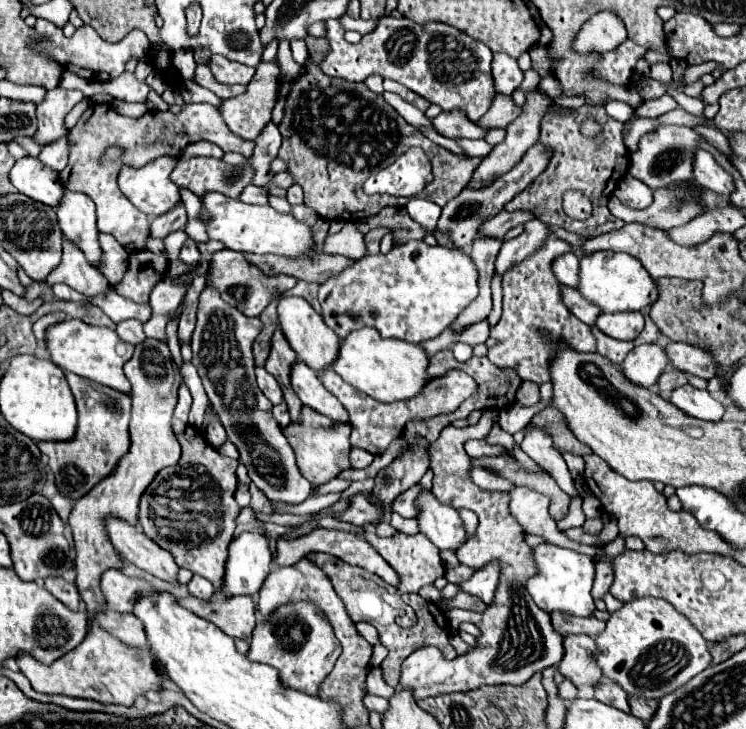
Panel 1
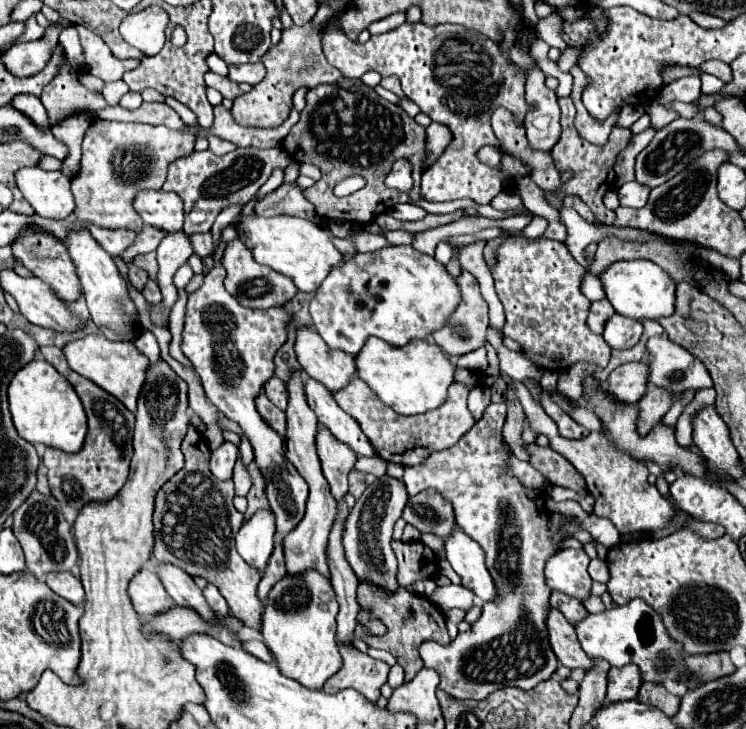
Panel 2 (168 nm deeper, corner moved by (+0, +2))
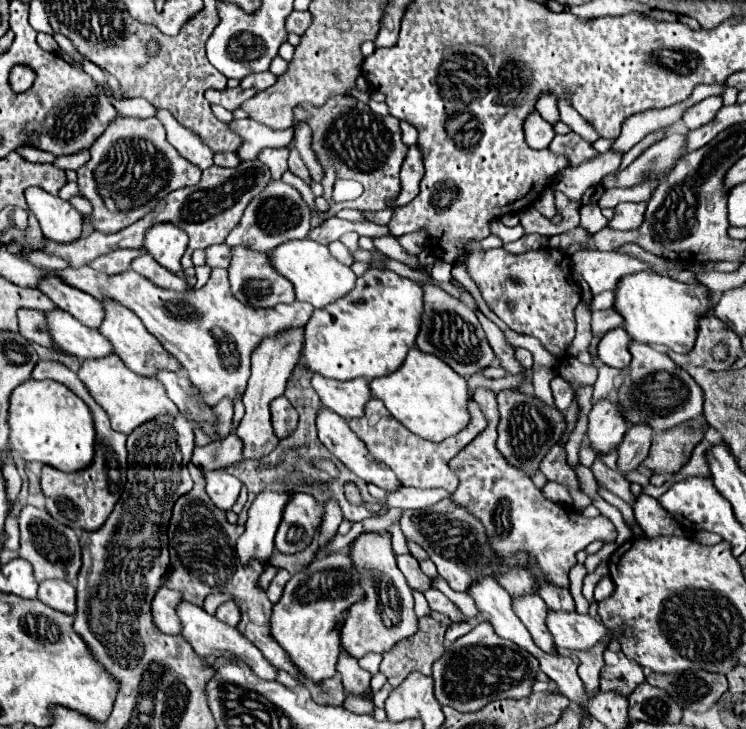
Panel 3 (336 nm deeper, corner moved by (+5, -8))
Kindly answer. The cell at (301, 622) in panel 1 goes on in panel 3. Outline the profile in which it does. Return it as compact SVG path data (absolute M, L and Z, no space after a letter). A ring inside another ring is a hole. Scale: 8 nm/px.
M348 552L318 556L312 564L308 564L308 568L304 568L304 572L298 572L286 582L282 598L272 608L270 632L306 680L318 684L336 676L340 614L360 596L362 590L352 572Z

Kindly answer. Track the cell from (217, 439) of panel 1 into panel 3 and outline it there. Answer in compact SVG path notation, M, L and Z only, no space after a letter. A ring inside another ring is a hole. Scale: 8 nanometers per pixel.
M226 470L206 472L206 492L212 498L212 502L218 508L224 508L226 512L236 502L238 494L240 494L240 486L242 486L242 482Z

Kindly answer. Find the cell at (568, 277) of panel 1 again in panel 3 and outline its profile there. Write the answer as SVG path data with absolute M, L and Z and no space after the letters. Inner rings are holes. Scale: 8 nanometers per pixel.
M602 292L592 296L592 310L602 310L612 306L612 292Z

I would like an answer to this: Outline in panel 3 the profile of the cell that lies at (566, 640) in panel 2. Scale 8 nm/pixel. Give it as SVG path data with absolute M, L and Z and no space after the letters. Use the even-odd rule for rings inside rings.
M538 594L524 596L524 600L514 600L514 610L516 610L516 616L522 620L522 624L526 626L526 630L530 632L534 644L540 646L544 652L554 654L556 644L546 626L548 606L544 604L544 600Z

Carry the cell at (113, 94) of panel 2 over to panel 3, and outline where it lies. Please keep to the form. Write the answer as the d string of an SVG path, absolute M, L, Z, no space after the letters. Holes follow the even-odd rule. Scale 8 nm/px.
M84 150L84 152L78 152L78 154L72 154L72 156L60 156L54 160L54 166L58 166L60 170L78 170L84 162L88 162L90 158L90 150Z

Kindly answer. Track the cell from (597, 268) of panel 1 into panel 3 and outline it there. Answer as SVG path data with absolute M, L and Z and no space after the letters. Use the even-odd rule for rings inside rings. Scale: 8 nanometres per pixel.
M656 272L628 274L614 290L614 310L622 314L624 328L632 340L662 344L680 354L692 350L696 340L696 318L700 318L708 308L712 308L712 302L708 300L706 288L684 284Z

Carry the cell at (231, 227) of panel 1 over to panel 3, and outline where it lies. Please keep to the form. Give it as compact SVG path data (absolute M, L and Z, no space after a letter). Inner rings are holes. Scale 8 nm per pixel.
M310 238L288 240L276 246L274 250L268 252L268 260L278 274L292 282L296 290L296 300L308 302L314 308L324 308L324 304L330 304L330 300L338 300L340 296L344 296L344 292L350 292L352 284L356 282L356 274L348 266L338 262L328 252L328 246L318 244Z

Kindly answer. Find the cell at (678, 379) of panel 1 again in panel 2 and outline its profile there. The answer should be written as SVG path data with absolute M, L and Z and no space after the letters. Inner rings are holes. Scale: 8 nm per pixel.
M649 386L647 394L637 404L639 406L637 432L641 436L645 436L649 432L649 428L653 428L665 416L665 412L671 408L671 404L673 404L673 394L669 394L669 390Z

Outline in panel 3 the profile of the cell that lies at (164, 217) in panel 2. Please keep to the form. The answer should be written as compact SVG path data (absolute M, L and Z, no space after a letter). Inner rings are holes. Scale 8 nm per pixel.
M160 222L146 230L144 246L158 264L180 274L180 258L188 246L188 236L172 222Z

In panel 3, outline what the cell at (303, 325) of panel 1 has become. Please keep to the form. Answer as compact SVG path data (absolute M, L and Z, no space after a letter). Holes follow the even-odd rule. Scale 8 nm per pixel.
M312 374L312 388L320 396L320 402L344 420L362 416L366 400L372 398L368 382L364 378L354 380L332 380L320 374Z

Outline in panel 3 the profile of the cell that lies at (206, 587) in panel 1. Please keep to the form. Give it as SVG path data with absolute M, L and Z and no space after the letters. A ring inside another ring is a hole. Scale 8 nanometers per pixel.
M224 602L224 604L220 604L220 608L216 610L214 616L216 616L218 620L230 624L230 626L238 626L238 622L240 622L240 610L236 608L234 602Z

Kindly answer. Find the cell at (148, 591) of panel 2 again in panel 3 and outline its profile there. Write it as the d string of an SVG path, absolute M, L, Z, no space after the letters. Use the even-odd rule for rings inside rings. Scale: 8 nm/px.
M158 588L152 598L152 620L154 626L164 634L178 634L180 632L180 620L176 616L176 604L182 600L178 592L172 592L168 588Z

